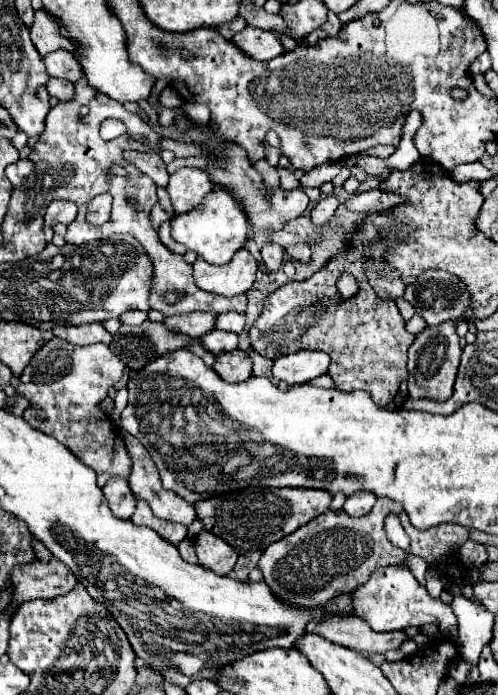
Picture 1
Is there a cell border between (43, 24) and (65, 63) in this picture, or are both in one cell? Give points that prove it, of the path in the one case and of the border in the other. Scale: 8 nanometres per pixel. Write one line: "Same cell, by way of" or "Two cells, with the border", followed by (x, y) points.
Two cells, with the border (43, 59), (48, 54), (51, 54), (52, 52), (61, 49), (68, 50), (72, 52), (75, 56)

